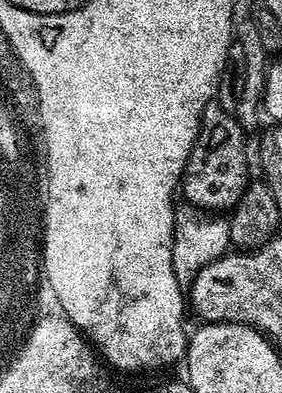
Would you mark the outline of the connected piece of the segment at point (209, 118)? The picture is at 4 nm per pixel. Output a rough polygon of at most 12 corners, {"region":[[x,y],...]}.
{"region":[[211,101],[179,187],[229,212],[251,181],[245,134]]}

